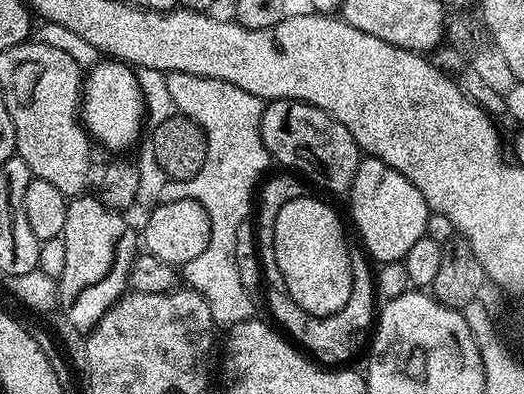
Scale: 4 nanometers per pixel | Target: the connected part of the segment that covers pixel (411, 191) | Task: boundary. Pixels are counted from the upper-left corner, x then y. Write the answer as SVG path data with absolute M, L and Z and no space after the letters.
M371 156L358 164L358 172L352 181L352 222L360 233L363 249L369 259L377 263L398 262L420 238L425 237L424 229L430 213L426 200L402 172L390 168L390 164Z

